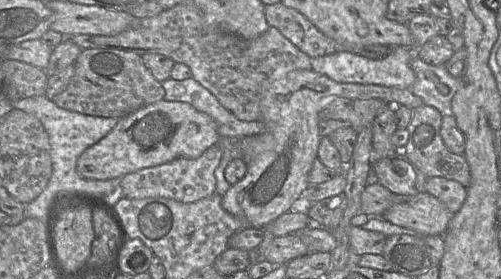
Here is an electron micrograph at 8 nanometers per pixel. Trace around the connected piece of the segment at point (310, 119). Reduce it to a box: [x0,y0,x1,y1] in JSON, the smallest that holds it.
[221,67,424,229]

